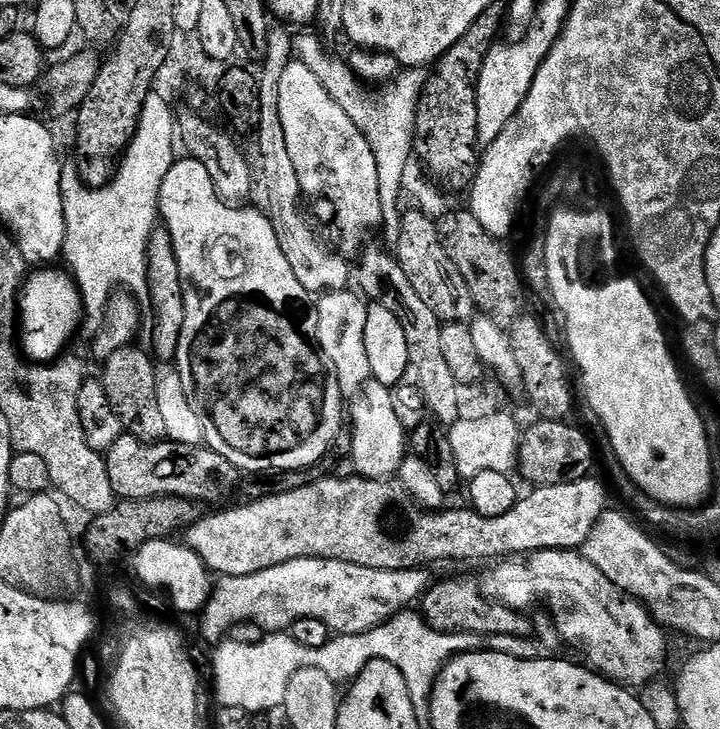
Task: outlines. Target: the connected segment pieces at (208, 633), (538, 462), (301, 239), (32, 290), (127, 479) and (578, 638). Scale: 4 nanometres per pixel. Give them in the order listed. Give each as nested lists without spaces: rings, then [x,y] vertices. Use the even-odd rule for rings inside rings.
[[[298,558],[294,562],[282,562],[282,566],[274,566],[270,570],[258,570],[258,574],[245,576],[222,576],[215,581],[212,597],[202,610],[204,616],[204,636],[211,642],[220,642],[229,635],[235,624],[248,624],[256,620],[256,624],[268,634],[280,634],[291,629],[296,620],[302,618],[318,618],[326,622],[329,633],[342,636],[357,636],[363,632],[374,630],[385,624],[399,612],[411,609],[412,604],[421,599],[430,587],[427,571],[418,568],[406,570],[374,570],[366,566],[354,566],[354,562],[341,560],[323,560],[322,558]]]
[[[537,419],[536,424],[523,429],[520,438],[519,475],[529,480],[529,485],[545,488],[566,482],[589,479],[592,468],[592,444],[588,436],[572,422]]]
[[[276,26],[268,34],[268,54],[263,57],[264,69],[259,69],[258,79],[260,82],[260,101],[262,102],[262,118],[258,129],[260,136],[260,168],[264,171],[264,188],[268,191],[268,205],[266,211],[268,219],[274,226],[274,234],[278,234],[278,246],[282,246],[282,254],[286,254],[286,262],[290,262],[290,267],[294,269],[298,282],[306,286],[309,294],[323,294],[325,292],[343,292],[350,284],[350,264],[343,260],[336,252],[331,252],[328,248],[320,245],[320,240],[316,237],[314,229],[308,225],[308,220],[304,217],[304,212],[300,209],[302,193],[298,182],[298,173],[294,170],[294,162],[290,159],[290,150],[286,150],[286,133],[282,130],[282,118],[278,118],[278,82],[282,82],[282,70],[286,70],[288,64],[293,63],[294,53],[292,51],[293,33],[288,33],[289,29],[284,26]]]
[[[40,266],[27,277],[18,297],[22,352],[29,361],[51,365],[65,355],[68,343],[80,324],[82,305],[76,282],[63,267]],[[24,343],[24,348],[23,344]]]
[[[127,434],[120,436],[118,442],[108,448],[104,465],[106,474],[110,474],[110,486],[114,486],[114,494],[120,500],[177,496],[183,500],[196,500],[205,506],[220,506],[242,484],[240,469],[213,448],[175,444],[167,438],[155,444],[146,444]]]
[[[561,550],[558,552],[534,552],[527,557],[528,564],[520,564],[524,562],[500,562],[495,565],[496,568],[493,572],[488,572],[482,579],[482,591],[489,600],[498,603],[505,604],[508,608],[515,608],[517,610],[532,610],[545,600],[548,605],[546,605],[547,611],[551,613],[551,616],[556,621],[557,628],[563,636],[564,640],[567,641],[569,645],[580,644],[582,651],[588,655],[587,663],[591,665],[595,671],[599,672],[601,676],[612,681],[613,684],[618,684],[622,688],[629,690],[643,690],[649,686],[655,685],[656,680],[664,672],[664,667],[668,664],[668,636],[669,633],[665,631],[661,625],[657,624],[655,620],[652,619],[647,608],[644,607],[640,601],[633,598],[633,596],[628,596],[622,590],[618,590],[618,586],[614,586],[614,582],[610,582],[610,578],[606,578],[606,574],[602,574],[602,570],[598,570],[598,566],[594,566],[587,558],[584,557],[579,551],[576,550]]]

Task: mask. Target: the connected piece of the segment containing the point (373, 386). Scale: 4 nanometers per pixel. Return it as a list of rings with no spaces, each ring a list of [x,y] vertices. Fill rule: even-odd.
[[[371,379],[364,386],[364,391],[351,401],[352,404],[352,455],[350,464],[366,480],[387,480],[395,477],[404,462],[410,440],[404,424],[394,410],[392,389],[382,386],[382,382]]]

